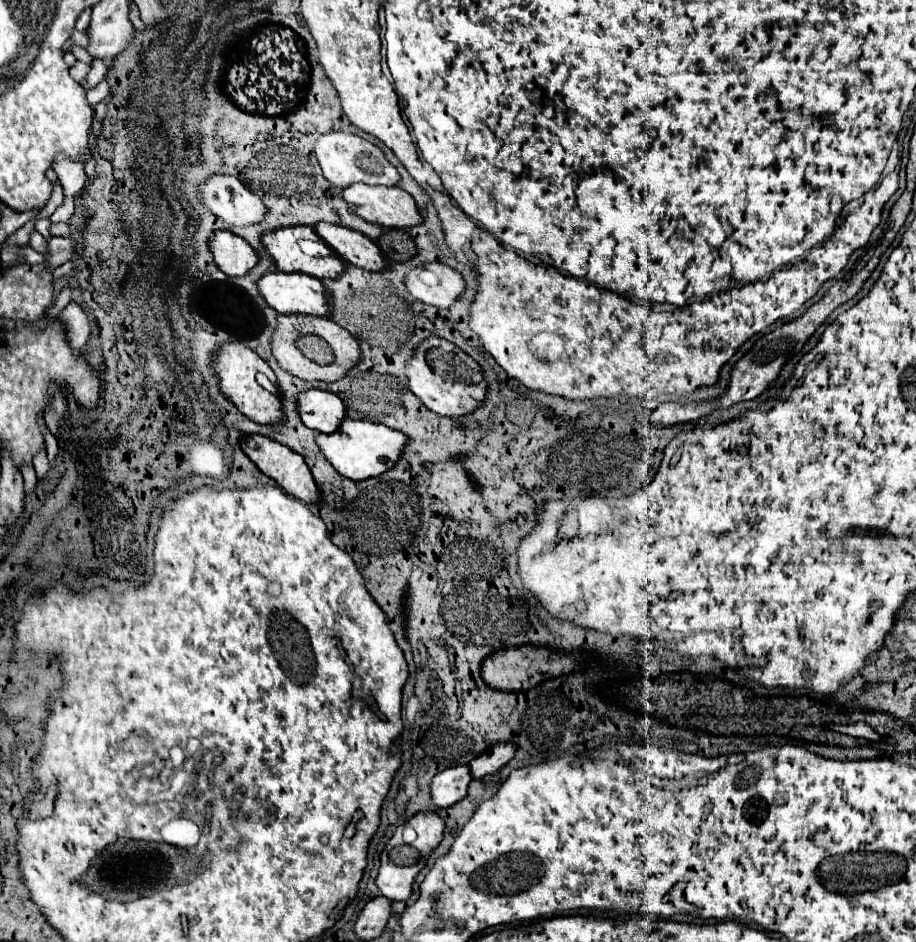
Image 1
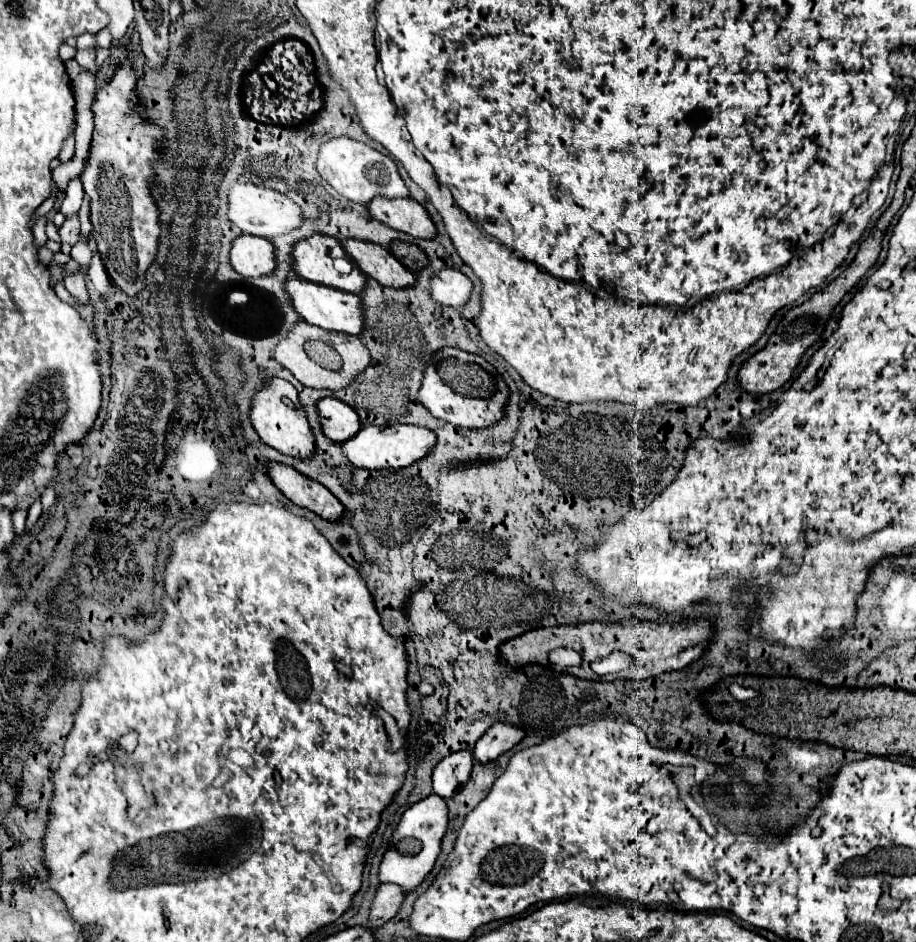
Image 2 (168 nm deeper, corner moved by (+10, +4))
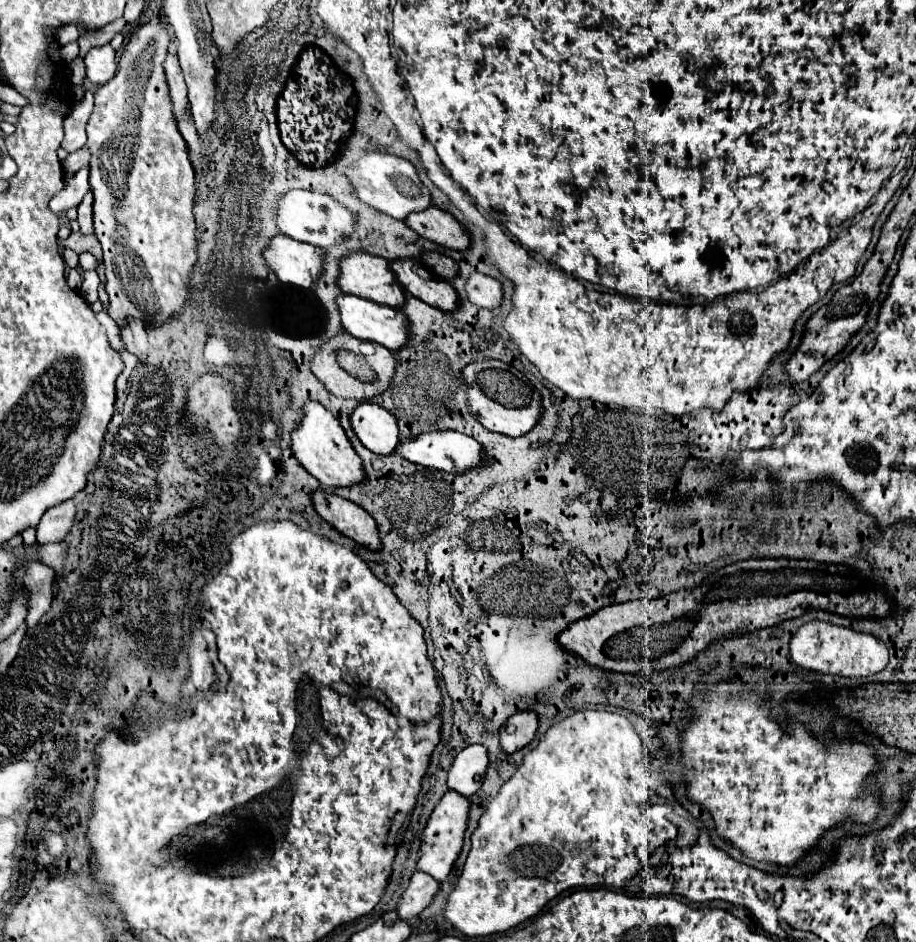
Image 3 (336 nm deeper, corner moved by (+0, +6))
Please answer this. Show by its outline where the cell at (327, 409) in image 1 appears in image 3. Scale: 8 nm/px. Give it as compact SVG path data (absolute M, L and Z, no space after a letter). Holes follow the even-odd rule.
M362 402L352 412L350 422L360 442L374 454L390 456L400 444L400 428L396 416L374 402Z

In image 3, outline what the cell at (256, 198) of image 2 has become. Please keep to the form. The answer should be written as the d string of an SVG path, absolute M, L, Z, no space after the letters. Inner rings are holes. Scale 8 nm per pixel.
M290 190L278 202L278 228L282 234L308 242L320 248L330 248L346 238L350 238L356 230L356 216L340 202L330 198L328 194L308 192L308 190Z

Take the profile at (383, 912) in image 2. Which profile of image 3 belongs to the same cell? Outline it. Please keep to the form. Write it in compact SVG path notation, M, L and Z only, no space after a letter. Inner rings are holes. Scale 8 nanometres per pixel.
M416 872L410 880L410 886L406 888L400 904L398 904L398 914L402 920L412 920L416 918L436 896L440 884L430 878L426 872Z

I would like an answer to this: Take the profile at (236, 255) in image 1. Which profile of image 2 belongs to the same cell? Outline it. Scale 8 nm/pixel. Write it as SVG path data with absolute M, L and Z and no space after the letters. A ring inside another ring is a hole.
M242 234L232 240L230 266L246 278L264 276L274 270L274 248L266 238Z

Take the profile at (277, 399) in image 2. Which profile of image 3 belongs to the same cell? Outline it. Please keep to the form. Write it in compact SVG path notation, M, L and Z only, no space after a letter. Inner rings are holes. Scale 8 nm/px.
M310 402L306 404L306 414L302 424L292 434L292 452L300 460L300 464L316 478L322 486L340 488L340 486L358 486L364 480L364 462L352 448L344 428L338 418L328 412L322 404Z

